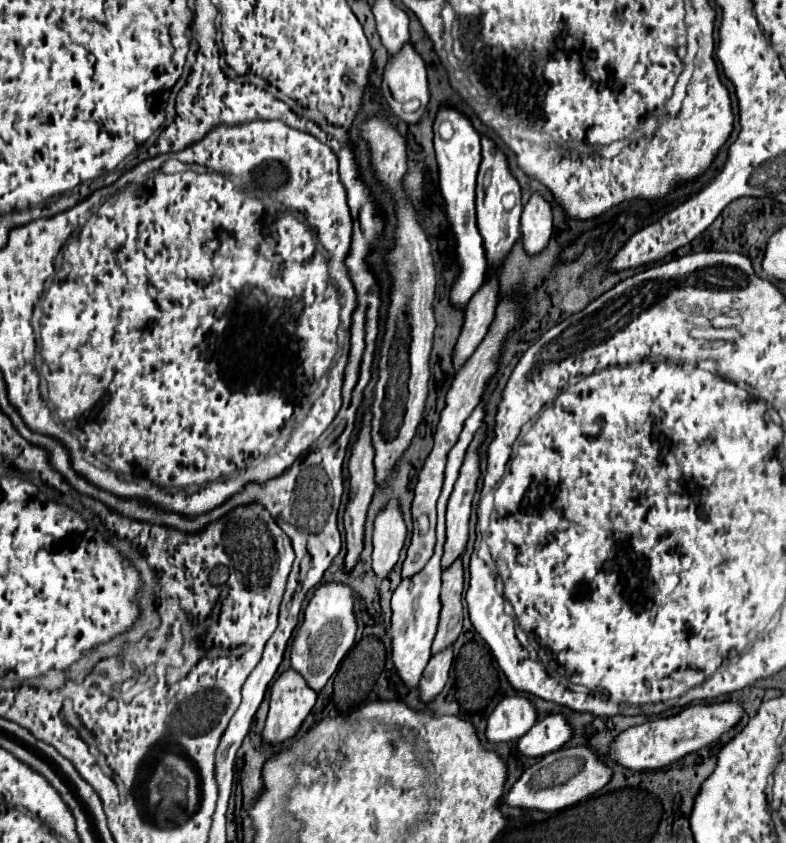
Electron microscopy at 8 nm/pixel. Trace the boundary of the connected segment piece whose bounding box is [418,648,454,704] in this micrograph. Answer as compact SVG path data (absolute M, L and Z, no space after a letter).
M448 648L448 652L440 652L440 656L432 656L430 658L430 662L428 662L428 666L426 666L424 674L422 674L422 680L418 684L420 700L424 704L434 702L440 696L440 692L444 690L452 660L454 660L452 648Z

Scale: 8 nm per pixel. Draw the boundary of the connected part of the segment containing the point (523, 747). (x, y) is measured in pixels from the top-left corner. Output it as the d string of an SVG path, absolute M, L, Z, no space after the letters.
M549 714L518 740L518 752L528 758L540 758L562 748L570 736L572 728L568 726L566 718L562 714Z

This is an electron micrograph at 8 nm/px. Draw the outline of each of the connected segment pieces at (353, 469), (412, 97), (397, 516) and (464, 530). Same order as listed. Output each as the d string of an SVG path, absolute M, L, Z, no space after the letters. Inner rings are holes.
M370 412L364 414L364 424L358 434L358 440L352 448L352 458L350 458L350 498L346 504L344 512L344 530L346 530L346 548L348 554L344 558L344 572L350 574L352 568L356 566L362 548L364 548L364 522L366 522L366 512L370 506L370 500L374 496L376 484L374 484L374 448L372 448L372 438L370 438Z
M412 46L402 48L396 56L390 58L390 62L384 70L384 78L382 78L382 94L384 94L384 100L388 102L392 114L396 118L400 118L402 122L406 122L408 126L414 126L422 120L426 106L430 102L430 90L428 90L428 82L426 82L426 66L424 66L420 54Z
M392 500L374 522L374 552L372 570L376 580L382 582L398 562L398 554L406 540L406 524L402 520L398 500Z
M484 426L474 436L464 464L460 468L460 478L456 480L454 492L448 502L446 512L446 544L444 544L444 556L442 556L442 568L450 568L452 562L460 558L460 554L466 548L468 542L468 520L470 520L470 506L472 496L476 492L476 480L478 480L478 446L484 440Z

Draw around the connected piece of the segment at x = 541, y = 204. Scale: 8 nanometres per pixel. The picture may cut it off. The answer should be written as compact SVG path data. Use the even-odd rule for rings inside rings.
M534 194L530 202L524 206L520 232L522 246L528 256L538 256L540 252L544 252L552 236L552 208L542 196Z

